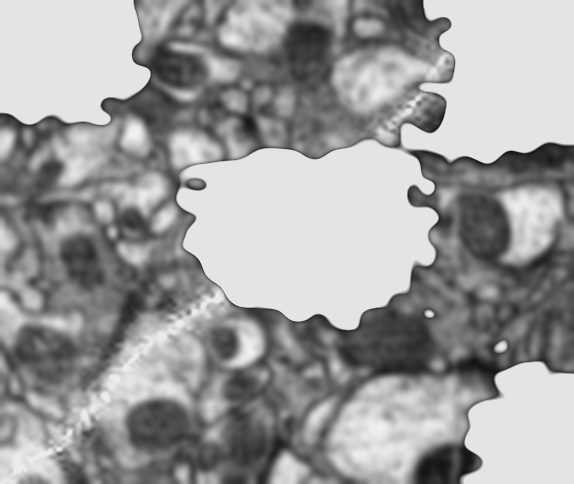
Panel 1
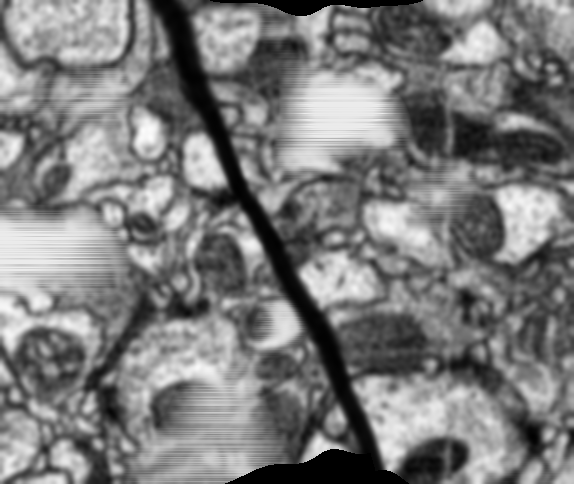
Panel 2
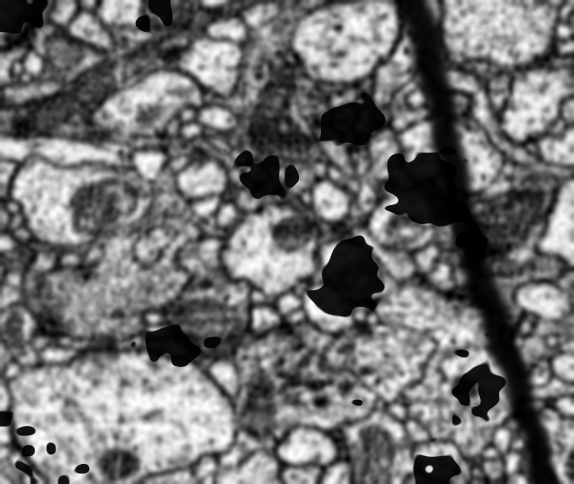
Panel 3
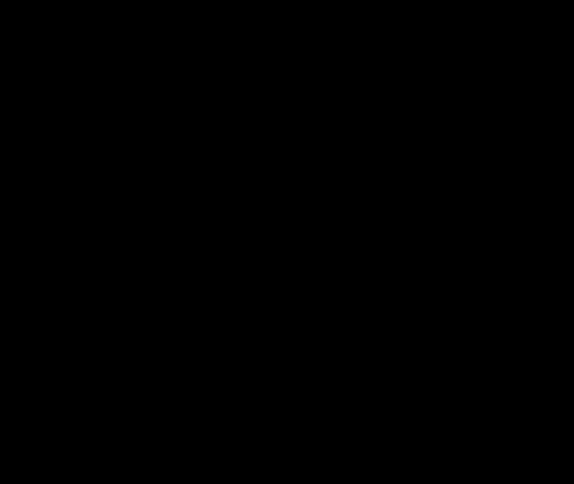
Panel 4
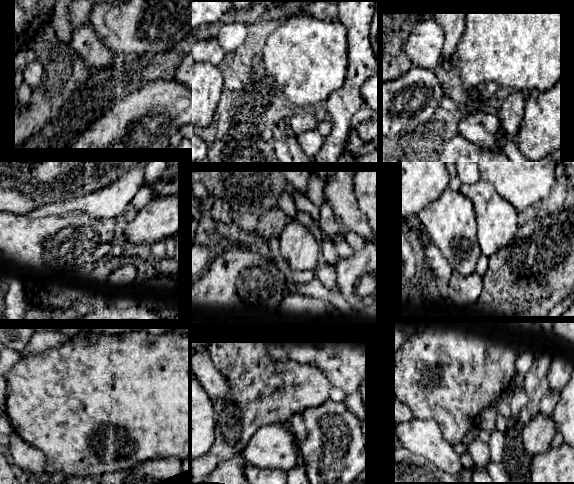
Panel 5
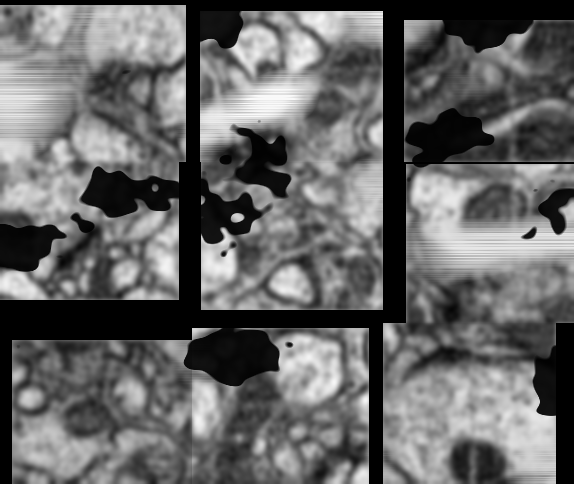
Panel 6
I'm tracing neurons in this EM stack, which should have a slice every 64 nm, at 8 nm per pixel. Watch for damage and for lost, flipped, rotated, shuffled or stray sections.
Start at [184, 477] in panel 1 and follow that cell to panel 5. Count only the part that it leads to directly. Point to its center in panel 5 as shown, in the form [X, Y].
[400, 412]

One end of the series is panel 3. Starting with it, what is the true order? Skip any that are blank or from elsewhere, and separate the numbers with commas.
3, 5, 6, 1, 2

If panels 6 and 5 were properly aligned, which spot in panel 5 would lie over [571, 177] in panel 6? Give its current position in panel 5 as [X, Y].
[146, 204]

